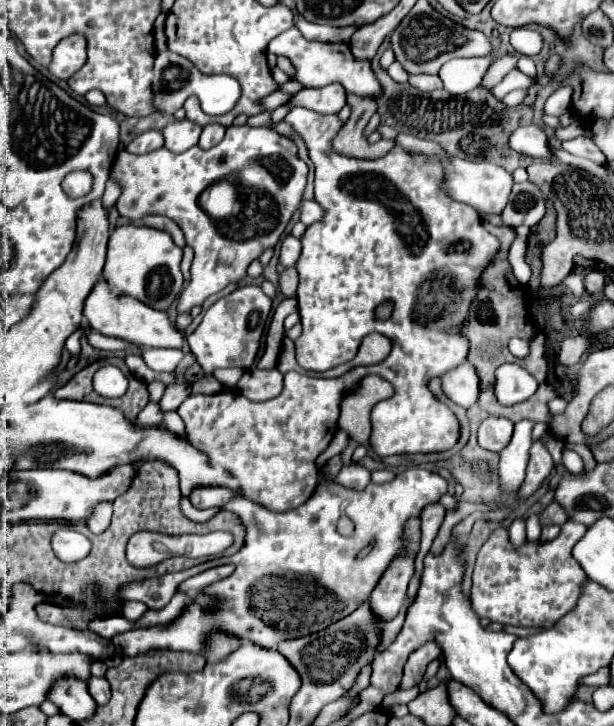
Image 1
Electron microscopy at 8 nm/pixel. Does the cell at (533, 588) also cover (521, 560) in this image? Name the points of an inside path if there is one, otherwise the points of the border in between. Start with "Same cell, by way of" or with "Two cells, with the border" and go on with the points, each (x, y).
Same cell, by way of (525, 574)

